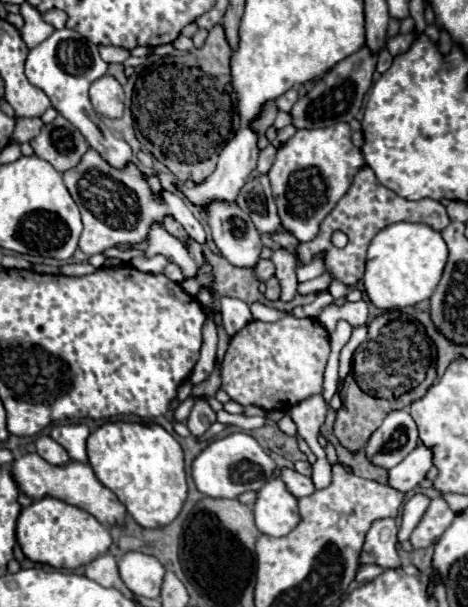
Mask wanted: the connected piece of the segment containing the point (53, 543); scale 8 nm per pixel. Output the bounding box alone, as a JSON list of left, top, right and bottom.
[16,497,112,569]

